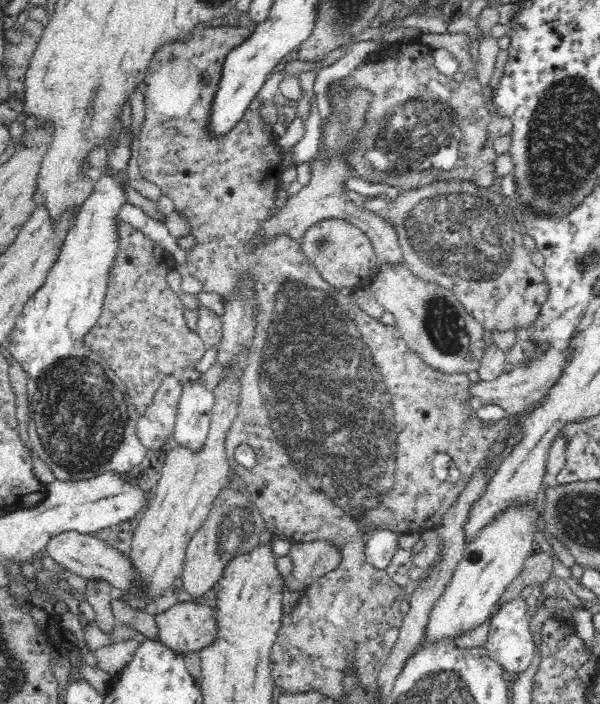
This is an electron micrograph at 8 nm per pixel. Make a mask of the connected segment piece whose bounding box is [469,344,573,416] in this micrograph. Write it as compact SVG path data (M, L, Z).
M548 345L546 350L536 357L532 357L526 364L517 365L510 372L503 371L495 380L479 381L472 383L469 388L472 397L479 397L482 404L495 402L502 408L503 415L520 415L530 404L542 401L546 398L549 390L561 380L565 373L566 366L573 355L571 346L556 348L555 345Z

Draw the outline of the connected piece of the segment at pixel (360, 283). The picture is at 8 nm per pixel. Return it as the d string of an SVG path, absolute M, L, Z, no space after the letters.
M328 218L305 232L302 251L318 267L326 282L335 288L353 288L370 286L371 274L379 267L374 246L367 240L364 232L350 224L345 218Z

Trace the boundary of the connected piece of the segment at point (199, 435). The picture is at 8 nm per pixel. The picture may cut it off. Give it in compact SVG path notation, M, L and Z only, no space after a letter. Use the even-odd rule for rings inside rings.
M189 381L184 384L172 434L177 447L197 453L205 445L214 401L213 391L202 383Z

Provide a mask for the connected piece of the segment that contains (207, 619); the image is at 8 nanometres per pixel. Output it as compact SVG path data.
M210 601L176 602L155 616L160 640L174 650L199 651L216 640L218 625L215 603Z

